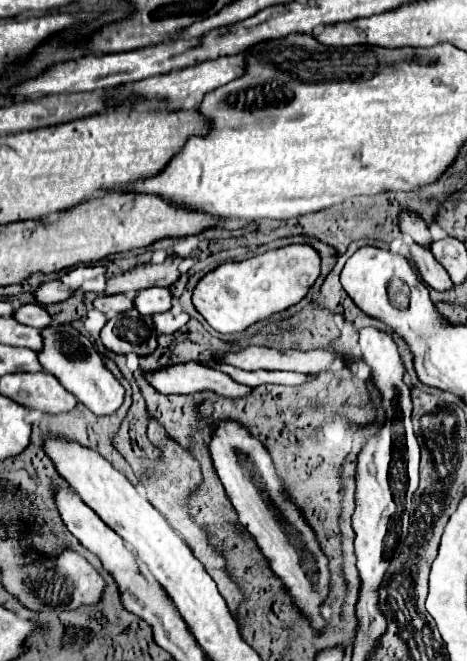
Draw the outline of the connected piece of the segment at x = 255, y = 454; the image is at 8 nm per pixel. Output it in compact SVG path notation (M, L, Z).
M218 419L210 439L210 453L224 489L238 511L240 525L254 535L256 543L260 543L270 567L282 577L296 605L312 621L312 627L324 629L326 621L320 615L320 605L328 595L328 559L322 555L316 535L304 523L304 517L280 503L280 489L284 489L284 485L276 479L276 469L272 467L266 449L238 423Z

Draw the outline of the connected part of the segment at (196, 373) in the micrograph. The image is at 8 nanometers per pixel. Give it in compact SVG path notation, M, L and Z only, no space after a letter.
M198 363L174 365L156 373L146 373L152 387L160 393L198 393L210 391L228 399L240 399L252 393L252 387L234 381L230 375L202 367Z

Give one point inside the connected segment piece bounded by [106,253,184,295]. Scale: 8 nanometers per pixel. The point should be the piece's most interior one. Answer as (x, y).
(146, 275)

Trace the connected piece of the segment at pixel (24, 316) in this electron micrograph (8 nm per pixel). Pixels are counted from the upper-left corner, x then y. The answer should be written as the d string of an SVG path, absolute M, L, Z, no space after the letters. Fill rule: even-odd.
M22 305L18 311L14 311L14 319L22 325L30 325L30 327L36 327L36 329L46 329L52 325L52 317L50 313L42 307L42 305Z

